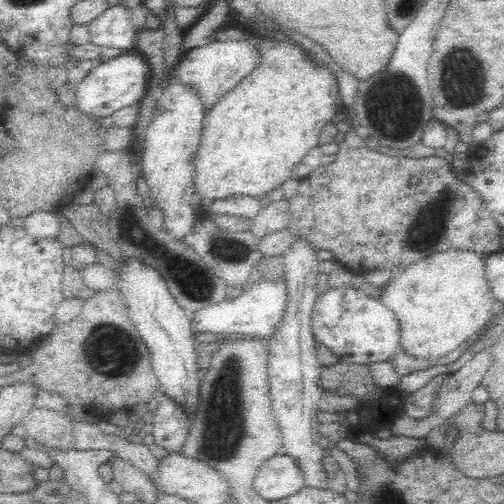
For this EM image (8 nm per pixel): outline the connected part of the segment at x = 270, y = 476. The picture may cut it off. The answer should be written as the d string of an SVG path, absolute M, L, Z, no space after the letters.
M282 451L264 461L253 487L262 498L274 501L300 492L305 482L298 463Z

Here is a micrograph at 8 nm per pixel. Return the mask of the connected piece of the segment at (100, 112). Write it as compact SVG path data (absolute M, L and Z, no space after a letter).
M137 51L121 54L92 67L87 76L75 86L75 107L89 119L111 116L117 110L141 102L150 78L149 64Z

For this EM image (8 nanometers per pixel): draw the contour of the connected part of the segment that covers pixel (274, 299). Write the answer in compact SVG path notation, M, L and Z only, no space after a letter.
M256 277L234 300L224 299L224 302L207 306L190 314L194 333L241 334L244 338L254 336L260 340L268 340L276 332L282 320L287 290L284 280L270 282L270 280Z

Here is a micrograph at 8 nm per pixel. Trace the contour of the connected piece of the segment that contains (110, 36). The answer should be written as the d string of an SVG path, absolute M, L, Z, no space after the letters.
M119 4L108 7L98 18L87 24L90 43L130 49L135 46L136 28L132 25L129 8Z

